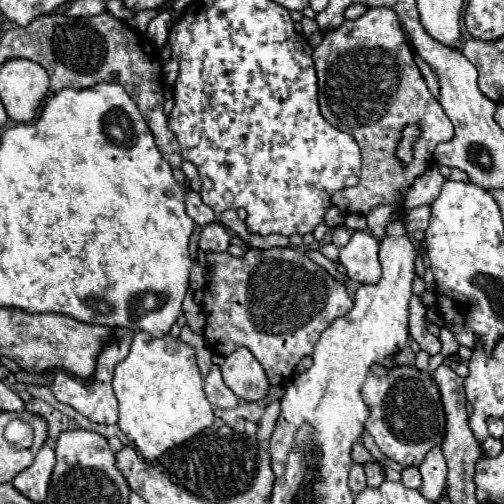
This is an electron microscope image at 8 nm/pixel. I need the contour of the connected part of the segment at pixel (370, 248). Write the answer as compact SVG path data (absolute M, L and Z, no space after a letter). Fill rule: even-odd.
M353 232L347 246L341 248L339 262L347 268L347 276L355 282L375 284L381 278L377 260L379 242L369 232Z

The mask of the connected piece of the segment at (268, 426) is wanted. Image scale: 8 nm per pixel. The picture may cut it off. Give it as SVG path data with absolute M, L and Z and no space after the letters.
M273 402L265 408L265 414L259 422L259 430L257 430L257 440L259 442L265 442L271 438L271 432L275 428L275 422L277 422L277 416L279 416L279 402Z

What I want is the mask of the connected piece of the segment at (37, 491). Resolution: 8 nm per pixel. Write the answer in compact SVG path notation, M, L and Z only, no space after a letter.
M43 444L35 456L35 462L13 478L13 486L29 500L45 502L53 468L55 468L55 452L49 444Z

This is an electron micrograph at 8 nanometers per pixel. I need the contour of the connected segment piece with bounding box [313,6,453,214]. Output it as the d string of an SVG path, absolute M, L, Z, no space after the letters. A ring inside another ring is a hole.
M369 8L357 20L345 20L339 28L325 30L323 42L313 50L313 62L319 78L319 108L323 118L337 130L351 134L363 154L361 180L353 188L343 188L331 196L331 204L335 204L343 214L369 214L375 206L395 204L401 200L403 192L415 182L417 176L425 172L425 168L433 162L433 150L439 142L453 138L453 124L445 116L441 104L431 96L425 86L425 80L419 68L413 62L411 44L407 44L407 36L401 28L397 14L391 8ZM407 124L419 124L423 134L419 142L414 144L413 162L403 168L393 150L401 140L401 130Z

